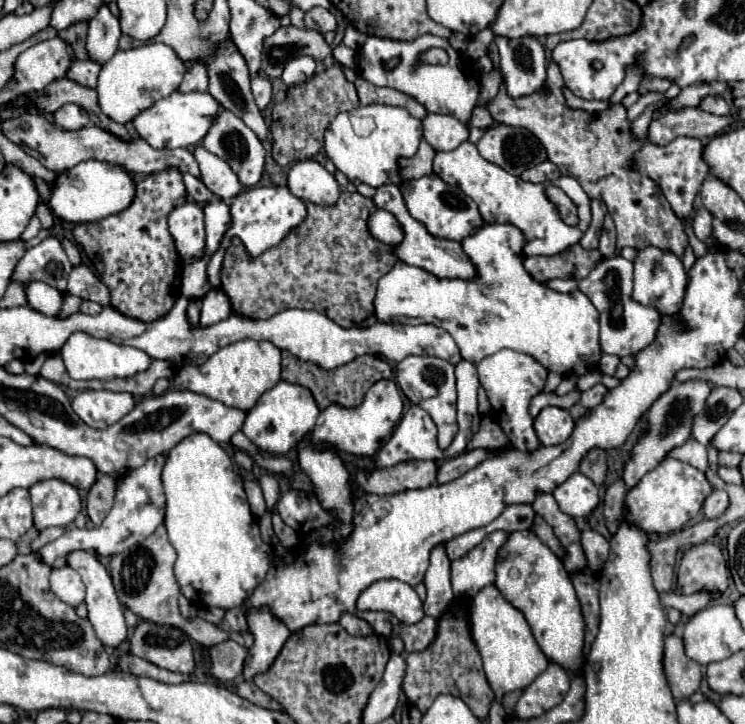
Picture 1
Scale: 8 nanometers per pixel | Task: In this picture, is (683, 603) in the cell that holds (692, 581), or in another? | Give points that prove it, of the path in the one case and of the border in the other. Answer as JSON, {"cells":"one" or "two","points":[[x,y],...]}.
{"cells":"two","points":[[675,589],[676,591],[682,592],[684,595],[693,595],[694,593],[701,592],[708,592],[711,594]]}

